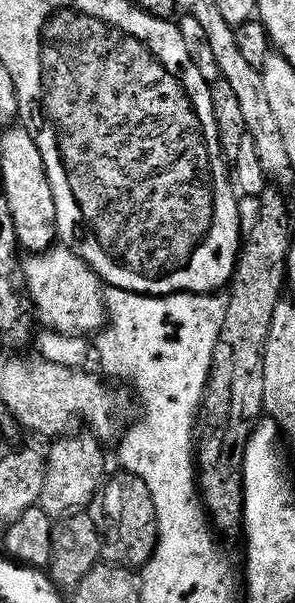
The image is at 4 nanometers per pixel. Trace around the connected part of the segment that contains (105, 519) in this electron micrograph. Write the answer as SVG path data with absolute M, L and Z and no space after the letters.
M119 473L101 486L99 494L90 504L94 529L100 538L100 553L111 566L140 569L156 552L156 510L146 489L146 481L137 475Z

